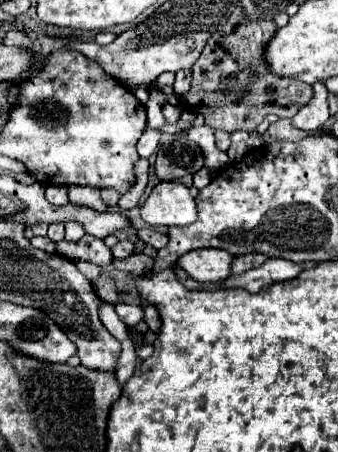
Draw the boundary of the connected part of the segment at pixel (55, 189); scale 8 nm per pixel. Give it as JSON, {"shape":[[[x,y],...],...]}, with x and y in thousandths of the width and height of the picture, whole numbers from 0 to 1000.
{"shape":[[[136,412],[136,438],[142,447],[178,456],[201,447],[201,416],[195,412]]]}

